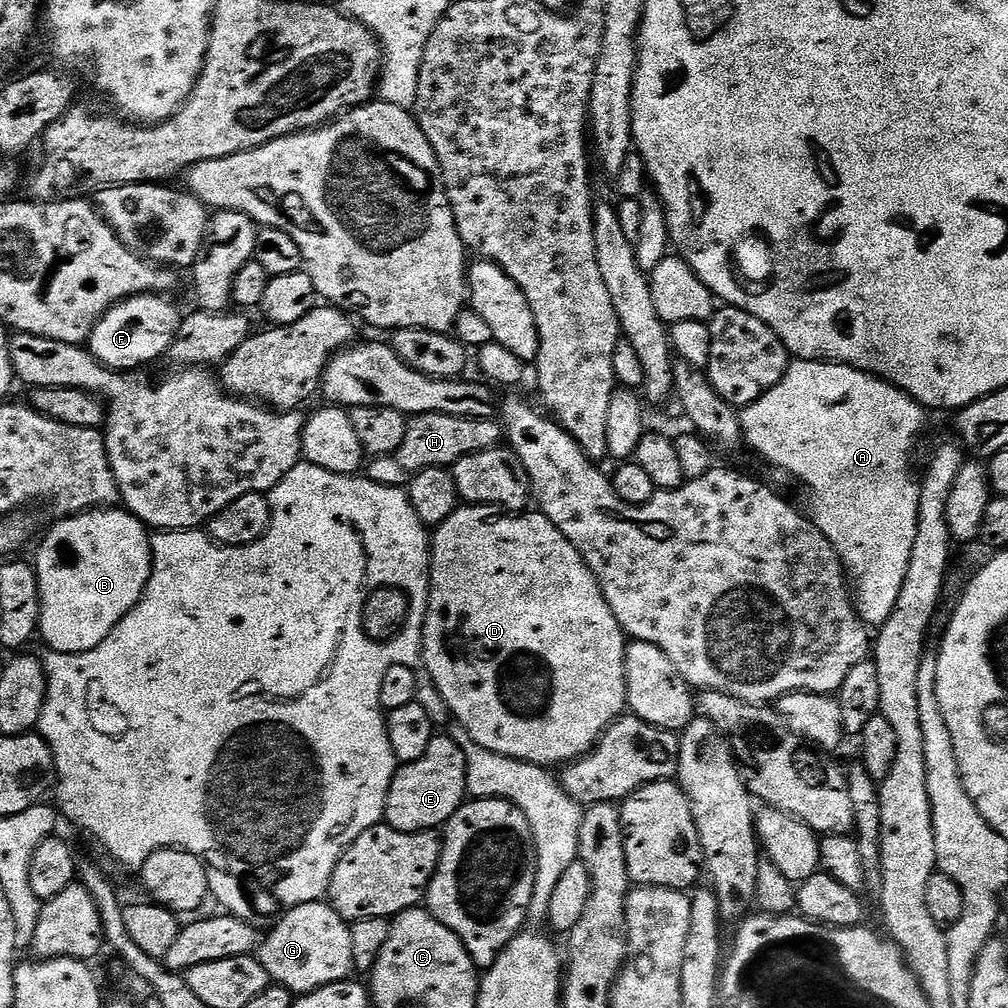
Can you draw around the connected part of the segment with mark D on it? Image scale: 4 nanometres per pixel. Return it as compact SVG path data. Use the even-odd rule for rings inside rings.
M470 504L457 507L446 522L435 525L430 536L432 554L432 582L428 586L428 613L424 619L424 666L428 671L438 694L446 702L449 713L455 723L469 731L474 742L486 750L506 755L524 763L537 764L544 769L551 769L551 764L563 766L592 751L604 735L606 729L615 720L625 715L628 703L626 690L626 650L628 644L610 602L602 594L598 578L586 566L586 562L574 550L574 546L539 510L528 510L523 514L503 514L497 520L484 520L485 505Z

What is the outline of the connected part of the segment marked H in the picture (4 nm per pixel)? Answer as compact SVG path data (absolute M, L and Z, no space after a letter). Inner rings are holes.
M422 414L409 419L406 438L398 450L389 456L369 459L366 464L367 479L375 484L385 484L391 488L404 488L422 470L431 468L451 469L466 454L478 454L482 450L497 447L502 440L502 424L499 419L475 420L469 416L450 414Z

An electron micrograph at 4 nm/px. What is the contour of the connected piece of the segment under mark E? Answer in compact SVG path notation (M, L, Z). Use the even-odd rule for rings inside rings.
M447 734L433 735L426 754L418 762L400 764L392 780L384 820L394 830L426 832L439 829L465 803L467 764L462 750Z

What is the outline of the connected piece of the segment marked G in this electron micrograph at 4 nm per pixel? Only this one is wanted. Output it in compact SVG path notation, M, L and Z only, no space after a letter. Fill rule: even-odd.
M315 900L294 906L273 924L276 925L268 936L266 932L258 949L258 959L271 983L286 986L293 994L303 994L353 975L354 945L350 943L350 924L333 910L331 903Z

